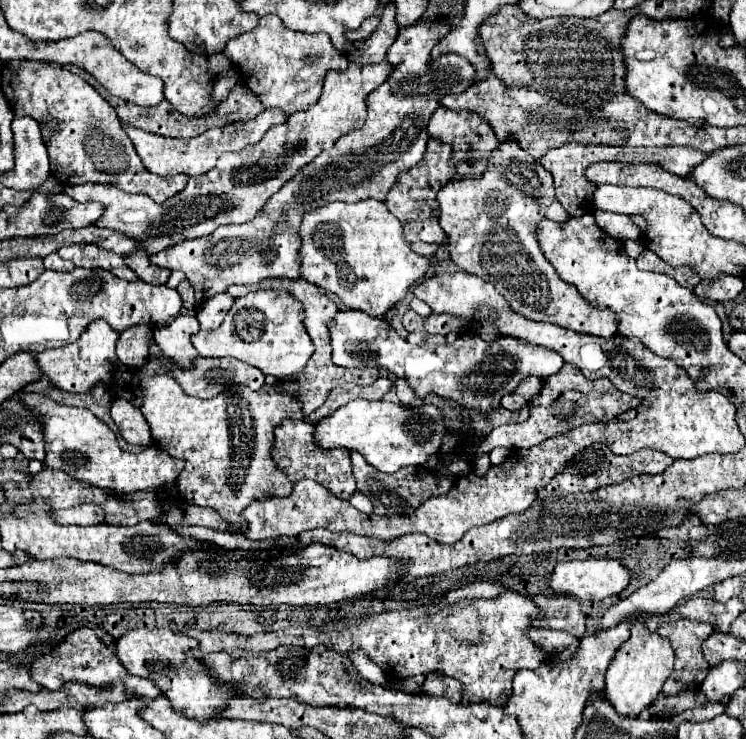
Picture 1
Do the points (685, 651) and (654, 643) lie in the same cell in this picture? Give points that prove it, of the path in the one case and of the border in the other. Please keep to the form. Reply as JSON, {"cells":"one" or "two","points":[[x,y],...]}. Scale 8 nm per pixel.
{"cells":"two","points":[[657,631],[660,636],[668,638],[675,654],[675,666],[672,675],[666,680],[661,693]]}

